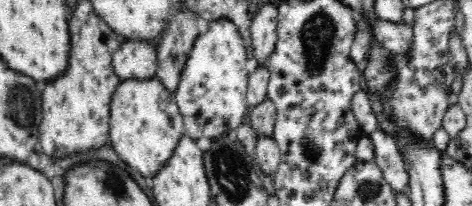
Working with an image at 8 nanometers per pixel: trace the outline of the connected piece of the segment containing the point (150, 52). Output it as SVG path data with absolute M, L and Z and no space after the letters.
M123 41L112 54L115 74L122 81L154 79L158 68L157 50L147 42Z

